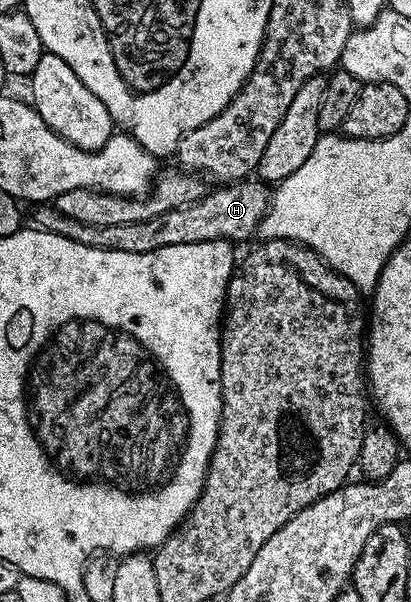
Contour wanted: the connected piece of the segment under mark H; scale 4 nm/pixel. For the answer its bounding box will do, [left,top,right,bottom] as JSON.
[32,179,270,253]

